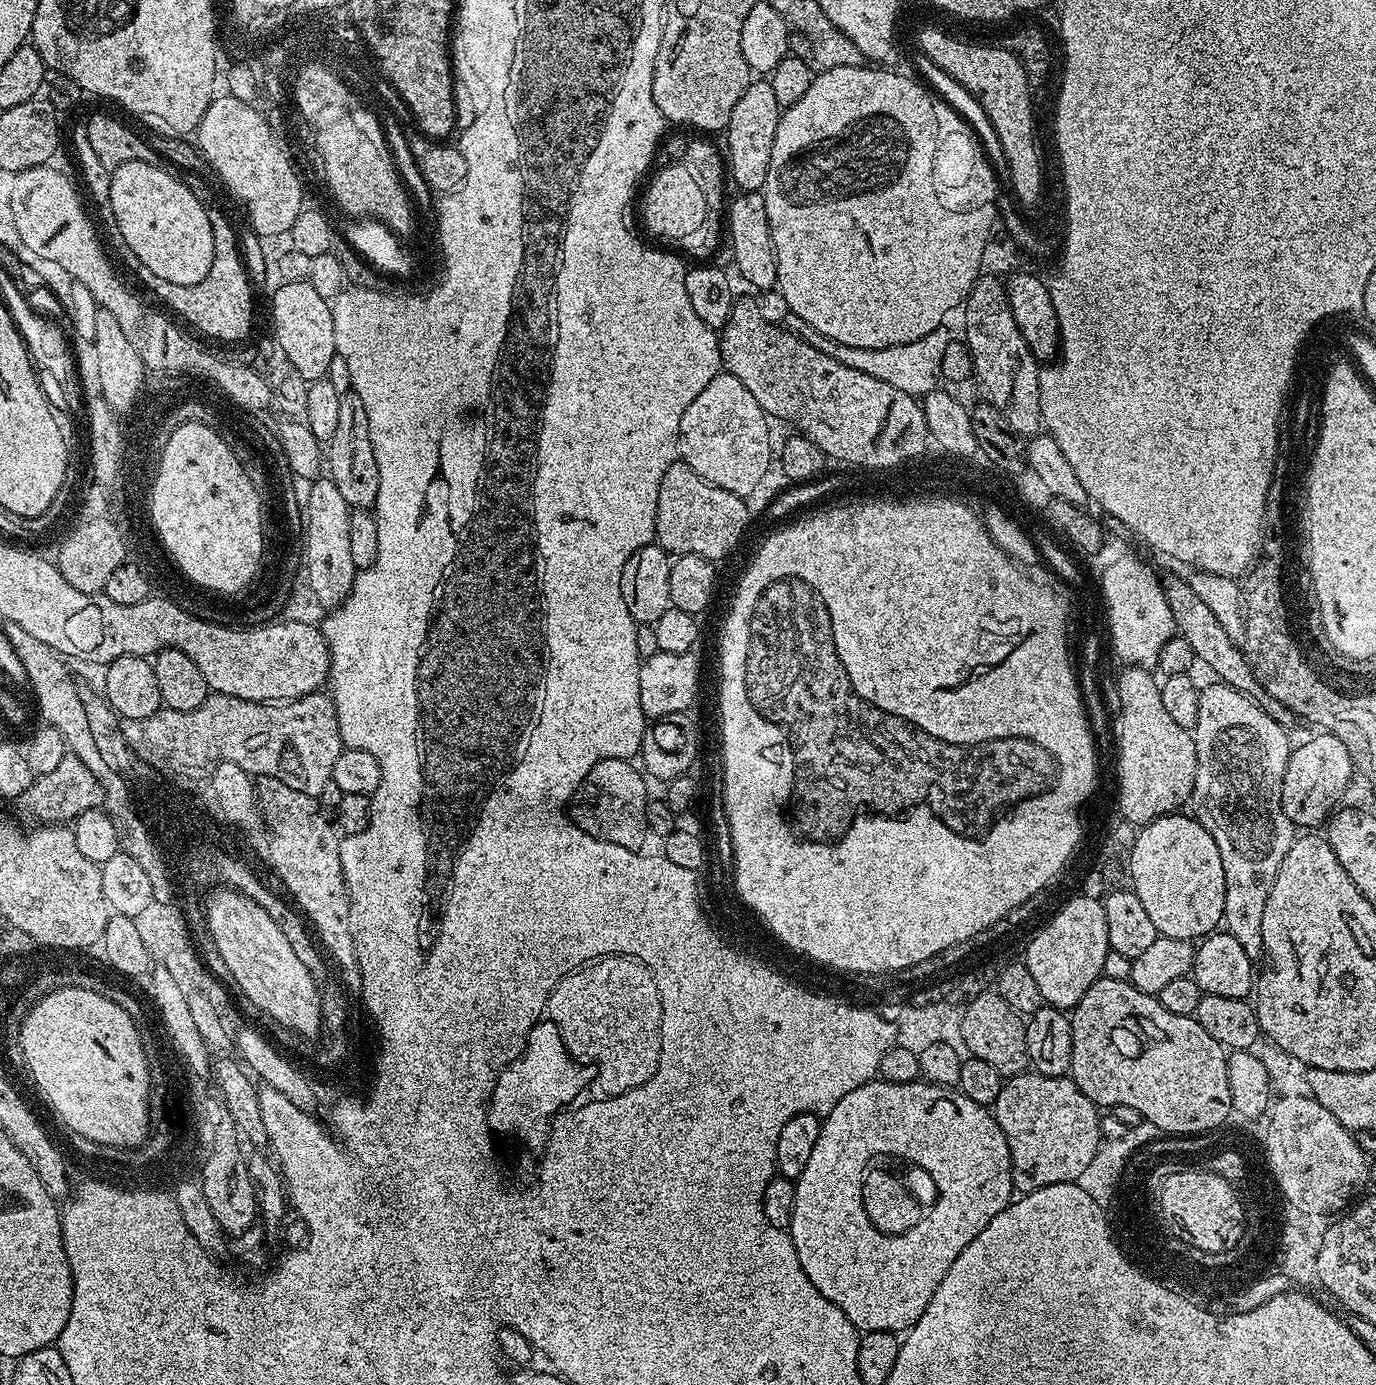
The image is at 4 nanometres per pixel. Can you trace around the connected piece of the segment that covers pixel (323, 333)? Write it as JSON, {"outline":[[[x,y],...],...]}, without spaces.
{"outline":[[[308,280],[290,282],[276,292],[271,293],[272,328],[279,345],[290,358],[290,363],[307,382],[323,380],[329,375],[332,360],[337,359],[336,343],[334,342],[334,318],[329,301],[314,290]]]}

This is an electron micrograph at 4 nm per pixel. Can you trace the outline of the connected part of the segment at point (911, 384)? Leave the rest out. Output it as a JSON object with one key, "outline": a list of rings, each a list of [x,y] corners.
{"outline":[[[789,313],[782,322],[782,326],[788,332],[794,334],[807,344],[814,346],[815,349],[830,355],[835,361],[854,370],[860,370],[871,377],[879,378],[884,382],[889,382],[908,393],[911,396],[922,398],[937,389],[937,382],[941,381],[942,358],[946,347],[952,341],[952,334],[947,329],[947,325],[940,325],[915,342],[903,343],[902,346],[890,346],[882,348],[845,346],[834,339],[826,338],[819,334],[808,322],[798,318],[797,315]]]}

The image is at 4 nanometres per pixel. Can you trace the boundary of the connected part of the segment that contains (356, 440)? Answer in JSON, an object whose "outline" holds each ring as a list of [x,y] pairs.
{"outline":[[[348,390],[341,395],[339,401],[338,426],[334,429],[334,438],[326,442],[326,472],[338,486],[338,494],[346,498],[349,508],[353,510],[368,510],[373,507],[378,498],[378,462],[374,462],[374,446],[370,442],[370,422],[366,418],[366,406],[362,406],[362,398]]]}

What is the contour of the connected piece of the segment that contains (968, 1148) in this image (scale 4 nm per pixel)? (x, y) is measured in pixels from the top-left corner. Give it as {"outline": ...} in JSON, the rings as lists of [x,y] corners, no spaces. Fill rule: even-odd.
{"outline":[[[920,1078],[905,1084],[892,1084],[889,1080],[873,1079],[868,1084],[858,1086],[858,1090],[850,1090],[850,1094],[846,1094],[842,1098],[842,1102],[838,1102],[823,1117],[818,1142],[814,1142],[814,1151],[806,1162],[806,1170],[802,1170],[802,1174],[794,1183],[796,1193],[794,1194],[790,1235],[794,1242],[794,1250],[798,1254],[798,1262],[802,1262],[802,1270],[806,1270],[806,1278],[810,1278],[810,1282],[814,1282],[814,1286],[818,1286],[818,1294],[822,1294],[822,1298],[830,1298],[830,1302],[834,1302],[834,1306],[838,1306],[838,1310],[842,1310],[842,1314],[846,1314],[846,1318],[850,1318],[850,1322],[861,1334],[866,1332],[904,1334],[909,1328],[913,1328],[918,1322],[918,1318],[922,1318],[926,1306],[930,1306],[930,1298],[934,1298],[934,1290],[938,1290],[942,1278],[946,1278],[946,1270],[950,1270],[950,1266],[954,1266],[954,1258],[958,1258],[958,1254],[962,1254],[962,1250],[966,1250],[966,1246],[970,1246],[970,1242],[974,1242],[974,1238],[978,1238],[978,1234],[982,1234],[982,1230],[986,1230],[986,1226],[990,1226],[990,1218],[997,1216],[1014,1196],[1010,1146],[1006,1146],[1006,1136],[1002,1134],[995,1115],[985,1105],[975,1104],[973,1100],[963,1096],[956,1088],[943,1088],[937,1084],[929,1084]],[[879,1156],[901,1156],[902,1159],[909,1160],[907,1162],[909,1165],[921,1167],[922,1170],[926,1170],[926,1173],[930,1174],[930,1177],[934,1178],[937,1198],[927,1209],[926,1222],[919,1225],[920,1236],[916,1236],[917,1234],[890,1236],[877,1230],[871,1224],[870,1218],[866,1216],[862,1196],[864,1175],[868,1172],[870,1165],[876,1162],[871,1162],[871,1160],[876,1160]]]}

